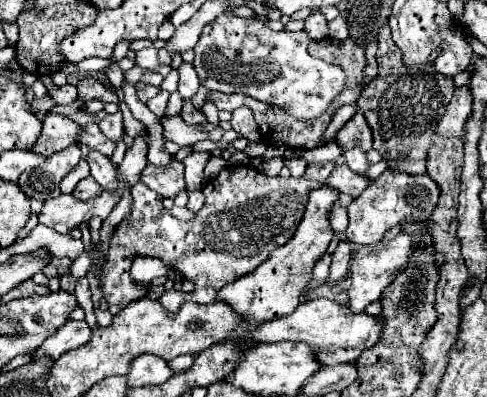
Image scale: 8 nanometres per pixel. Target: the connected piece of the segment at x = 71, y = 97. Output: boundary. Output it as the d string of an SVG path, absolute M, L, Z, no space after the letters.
M39 77L39 79L47 85L47 91L49 91L49 95L55 99L55 103L65 105L65 103L73 103L73 101L77 99L77 87L75 87L75 85L67 83L67 85L55 89L53 83L51 83L51 77Z

